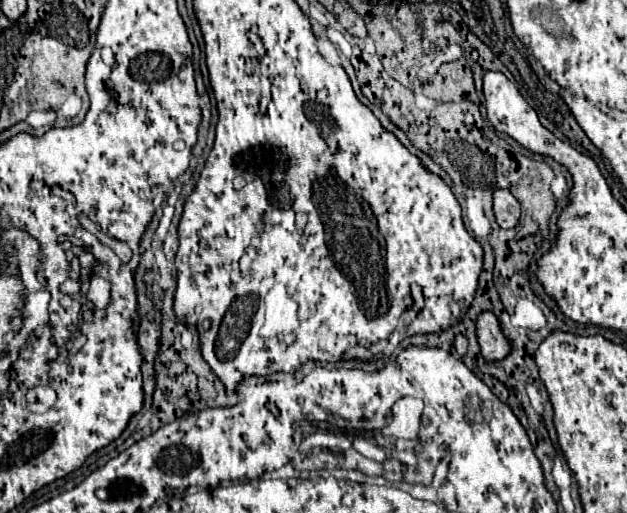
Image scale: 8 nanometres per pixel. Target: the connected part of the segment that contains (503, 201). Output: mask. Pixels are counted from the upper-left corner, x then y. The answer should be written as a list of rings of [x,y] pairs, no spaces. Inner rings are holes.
[[[496,189],[492,193],[494,199],[494,215],[496,221],[502,229],[512,229],[516,227],[518,219],[520,219],[520,203],[518,199],[508,191],[508,189]]]

